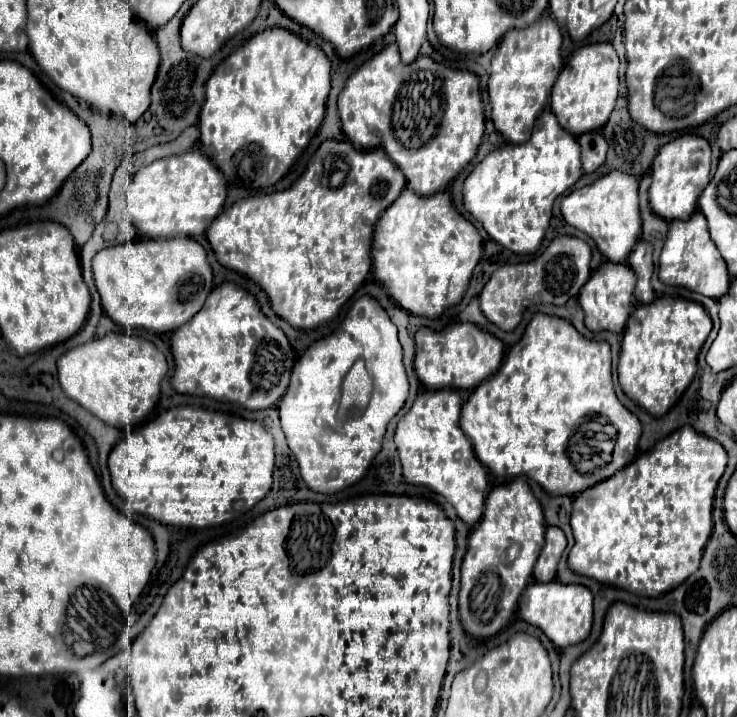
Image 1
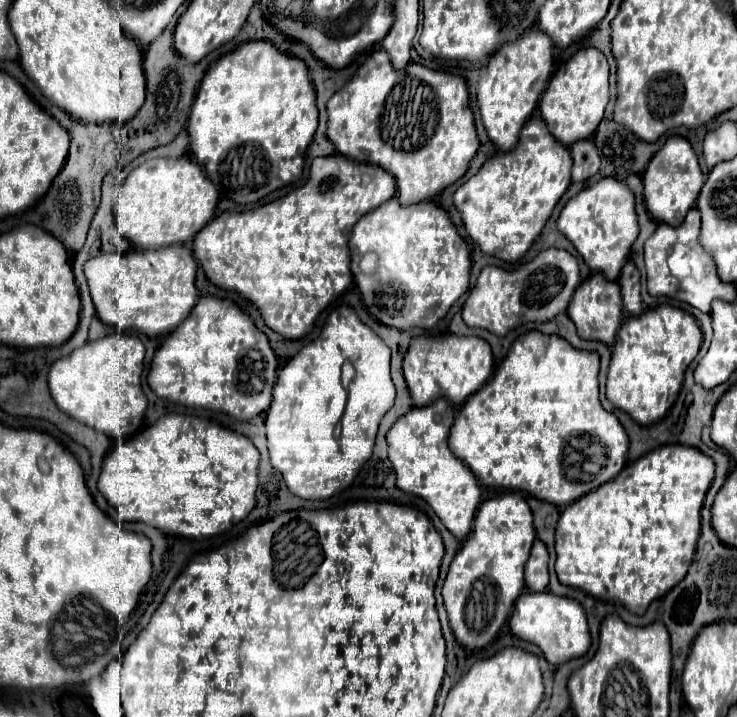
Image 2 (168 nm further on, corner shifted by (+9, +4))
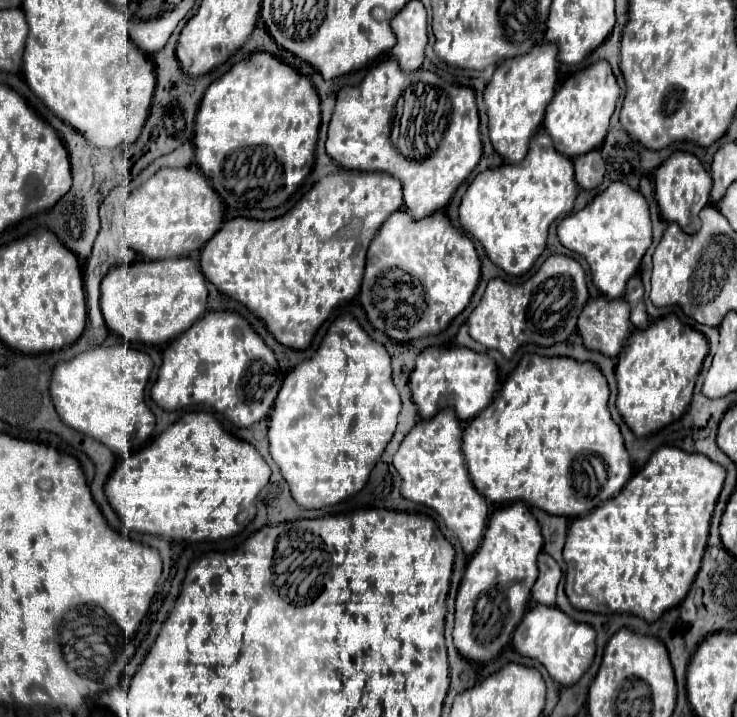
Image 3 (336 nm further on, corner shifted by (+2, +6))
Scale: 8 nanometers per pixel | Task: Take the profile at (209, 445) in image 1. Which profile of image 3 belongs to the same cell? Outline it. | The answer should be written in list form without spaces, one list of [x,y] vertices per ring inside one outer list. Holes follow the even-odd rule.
[[[187,413],[138,454],[121,459],[106,482],[106,498],[130,531],[146,532],[176,540],[220,540],[244,530],[256,516],[256,496],[268,484],[270,468],[258,450],[224,432],[210,414]]]

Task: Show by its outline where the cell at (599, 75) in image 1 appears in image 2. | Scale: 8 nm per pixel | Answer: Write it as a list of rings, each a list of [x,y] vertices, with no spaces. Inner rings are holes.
[[[581,48],[549,81],[541,96],[539,110],[553,138],[567,148],[579,140],[591,138],[603,120],[603,112],[609,102],[609,66],[605,56],[597,48]]]

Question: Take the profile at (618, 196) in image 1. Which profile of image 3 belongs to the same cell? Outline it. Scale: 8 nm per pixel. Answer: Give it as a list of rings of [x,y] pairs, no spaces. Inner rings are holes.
[[[612,182],[586,208],[566,216],[558,224],[558,238],[568,250],[586,258],[598,290],[608,298],[618,298],[624,294],[628,278],[636,274],[640,260],[652,242],[646,198],[622,182]]]

